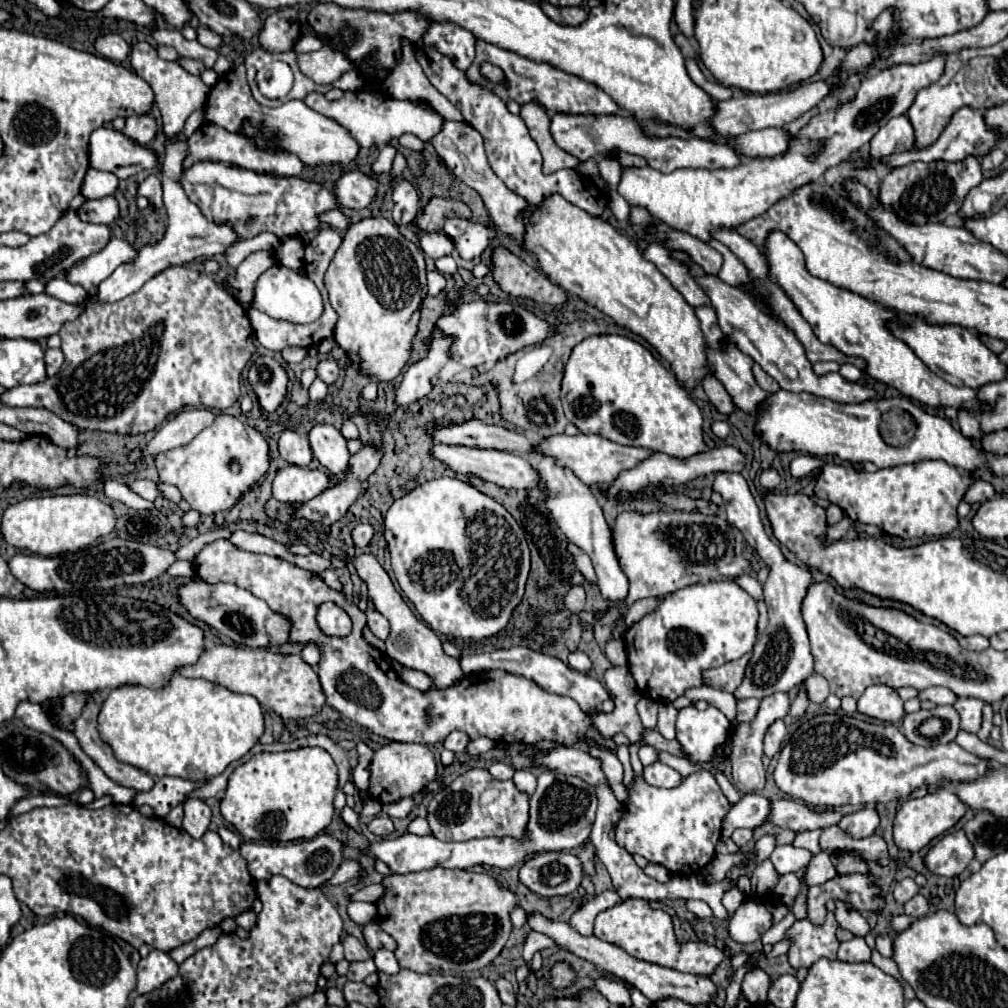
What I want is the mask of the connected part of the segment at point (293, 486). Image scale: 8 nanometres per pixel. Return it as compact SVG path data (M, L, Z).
M288 465L276 473L272 493L274 499L278 499L280 503L300 505L326 491L328 481L328 475L324 475L322 471Z

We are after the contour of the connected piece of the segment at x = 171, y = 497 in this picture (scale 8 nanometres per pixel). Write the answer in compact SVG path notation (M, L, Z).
M158 483L158 489L160 489L160 493L168 499L168 501L172 501L172 503L178 503L180 499L182 499L182 495L180 495L180 491L174 487L174 485L166 485L166 483Z

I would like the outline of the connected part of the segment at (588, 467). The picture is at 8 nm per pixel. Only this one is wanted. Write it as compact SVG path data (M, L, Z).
M556 435L556 437L548 437L542 443L538 443L536 451L540 455L550 455L556 457L560 465L570 467L576 477L580 481L584 481L586 485L610 485L622 471L634 469L636 465L640 465L644 459L652 457L650 449L642 449L642 447L624 447L624 445L616 445L600 435L576 435L576 437L568 437L568 435Z

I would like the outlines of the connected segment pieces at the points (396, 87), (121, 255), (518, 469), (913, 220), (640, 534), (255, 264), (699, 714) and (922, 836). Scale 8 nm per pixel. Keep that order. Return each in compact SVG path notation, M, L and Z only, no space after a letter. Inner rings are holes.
M404 43L404 49L402 49L402 63L394 69L394 73L386 77L384 85L386 85L386 91L396 99L422 99L426 103L432 103L432 107L446 119L468 125L462 113L432 87L432 83L428 81L428 77L424 75L422 67L414 57L414 47L408 43Z
M112 237L104 253L96 253L92 261L84 261L84 265L76 265L76 269L68 269L66 279L70 283L82 285L88 295L96 295L104 279L108 279L120 265L134 261L136 261L136 249L124 239Z
M434 445L432 447L432 455L436 459L440 459L442 463L446 463L450 469L454 469L456 473L472 473L478 475L486 481L492 481L500 487L506 489L538 489L542 479L538 469L528 461L528 457L520 455L520 453L504 453L504 451L496 451L496 449L472 449L472 447L450 447L450 445Z
M968 157L964 161L958 161L958 163L946 163L946 161L934 161L932 165L928 163L912 163L912 165L906 165L906 167L900 167L900 169L892 169L888 171L888 175L882 179L880 183L880 195L878 195L878 203L884 205L884 207L890 207L896 217L900 217L902 221L910 223L910 225L926 225L928 221L930 223L944 223L948 215L956 215L960 211L960 205L966 197L966 193L980 185L980 181L984 179L984 173L980 169L980 159L978 157Z
M622 511L614 525L612 525L612 545L616 547L618 563L628 577L629 593L624 600L622 611L612 631L616 640L622 640L627 627L623 619L632 603L644 599L644 597L660 597L674 593L682 587L694 585L694 583L708 583L712 579L730 579L746 573L750 569L750 563L742 557L742 533L732 527L724 527L726 515L702 515L702 513L684 513L684 511L654 511L654 513L640 513L640 511Z
M268 251L250 253L250 255L238 265L235 274L225 279L226 283L234 289L232 296L238 299L238 301L252 303L258 277L260 277L264 271L268 271L274 263L276 263L276 259L274 259L274 253L272 253L272 251L270 251L270 257L268 257Z
M684 707L678 713L676 721L676 739L682 745L682 751L690 763L710 763L720 745L724 745L732 735L732 723L720 713L716 707L708 707L704 711L696 707Z
M938 789L932 795L926 795L922 799L912 799L906 801L902 805L902 809L896 813L894 817L894 843L900 851L908 851L908 853L918 853L920 849L924 849L934 837L942 835L944 831L952 829L962 815L966 813L964 803L960 803L960 799L952 793L952 789Z

